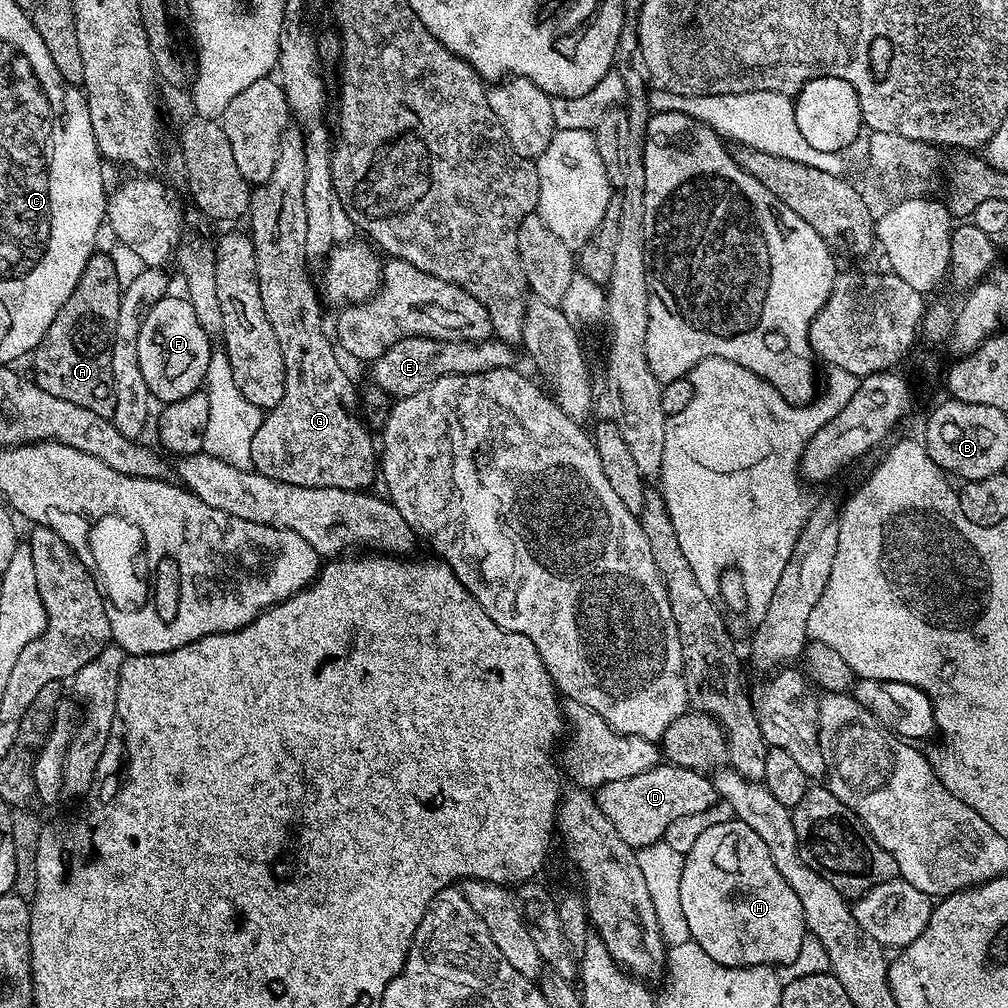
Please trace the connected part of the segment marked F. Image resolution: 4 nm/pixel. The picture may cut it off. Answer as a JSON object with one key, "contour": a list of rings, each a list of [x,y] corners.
{"contour":[[[175,294],[161,298],[145,314],[138,334],[138,366],[153,397],[169,404],[197,391],[204,383],[213,347],[213,341],[198,326],[198,314],[194,314],[194,306],[187,298]]]}

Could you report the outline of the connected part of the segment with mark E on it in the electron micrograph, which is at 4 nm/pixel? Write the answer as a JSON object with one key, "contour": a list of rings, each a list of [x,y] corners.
{"contour":[[[408,336],[394,342],[394,346],[386,350],[386,354],[371,361],[371,383],[381,388],[389,398],[403,398],[418,394],[418,390],[426,390],[426,386],[443,376],[465,376],[489,372],[495,368],[511,368],[517,363],[516,351],[513,345],[495,338],[476,343],[466,340],[435,340],[429,336]]]}

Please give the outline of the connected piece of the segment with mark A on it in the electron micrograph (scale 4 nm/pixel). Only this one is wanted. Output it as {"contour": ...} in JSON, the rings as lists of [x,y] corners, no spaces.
{"contour":[[[100,250],[93,252],[92,257],[86,262],[86,266],[82,270],[82,278],[78,278],[78,286],[74,286],[74,294],[70,294],[70,298],[66,298],[62,310],[58,310],[58,314],[54,314],[54,322],[50,322],[50,330],[46,330],[42,342],[38,342],[35,352],[31,353],[32,372],[30,371],[30,376],[31,379],[35,380],[39,388],[46,390],[46,394],[54,394],[54,398],[62,398],[66,402],[74,402],[74,406],[82,406],[82,410],[94,410],[94,414],[111,418],[116,409],[116,403],[114,402],[114,386],[112,385],[112,371],[110,370],[110,350],[112,349],[112,339],[114,338],[114,326],[118,322],[122,279],[120,280],[120,272],[116,269],[115,262],[110,257],[103,256],[102,252]]]}

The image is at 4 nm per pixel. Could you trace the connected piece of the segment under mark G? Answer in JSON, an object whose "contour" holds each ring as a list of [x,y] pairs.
{"contour":[[[289,127],[288,131],[280,137],[280,153],[274,162],[274,170],[270,174],[270,178],[262,186],[257,187],[252,192],[252,200],[248,204],[247,223],[252,223],[252,232],[250,231],[250,239],[254,246],[254,254],[256,255],[256,273],[258,274],[258,282],[260,283],[260,293],[262,294],[262,310],[266,310],[266,318],[270,322],[274,330],[274,338],[278,338],[278,346],[282,350],[282,362],[284,363],[284,373],[286,374],[286,382],[284,383],[284,393],[282,394],[282,402],[278,402],[278,406],[274,406],[265,415],[262,426],[258,426],[258,430],[254,434],[254,442],[250,442],[250,458],[252,459],[251,467],[255,471],[262,473],[266,478],[274,478],[278,482],[286,482],[290,486],[304,486],[306,488],[337,488],[338,490],[361,490],[371,489],[372,483],[378,480],[378,444],[372,441],[372,436],[368,433],[369,425],[366,423],[365,417],[361,415],[362,400],[356,396],[356,388],[352,385],[352,380],[348,377],[346,369],[340,365],[340,360],[336,357],[337,349],[334,347],[333,341],[324,333],[324,320],[320,317],[320,300],[316,297],[316,288],[308,281],[308,268],[304,247],[306,246],[306,202],[304,201],[304,187],[306,186],[306,154],[304,153],[304,134],[299,127]]]}

